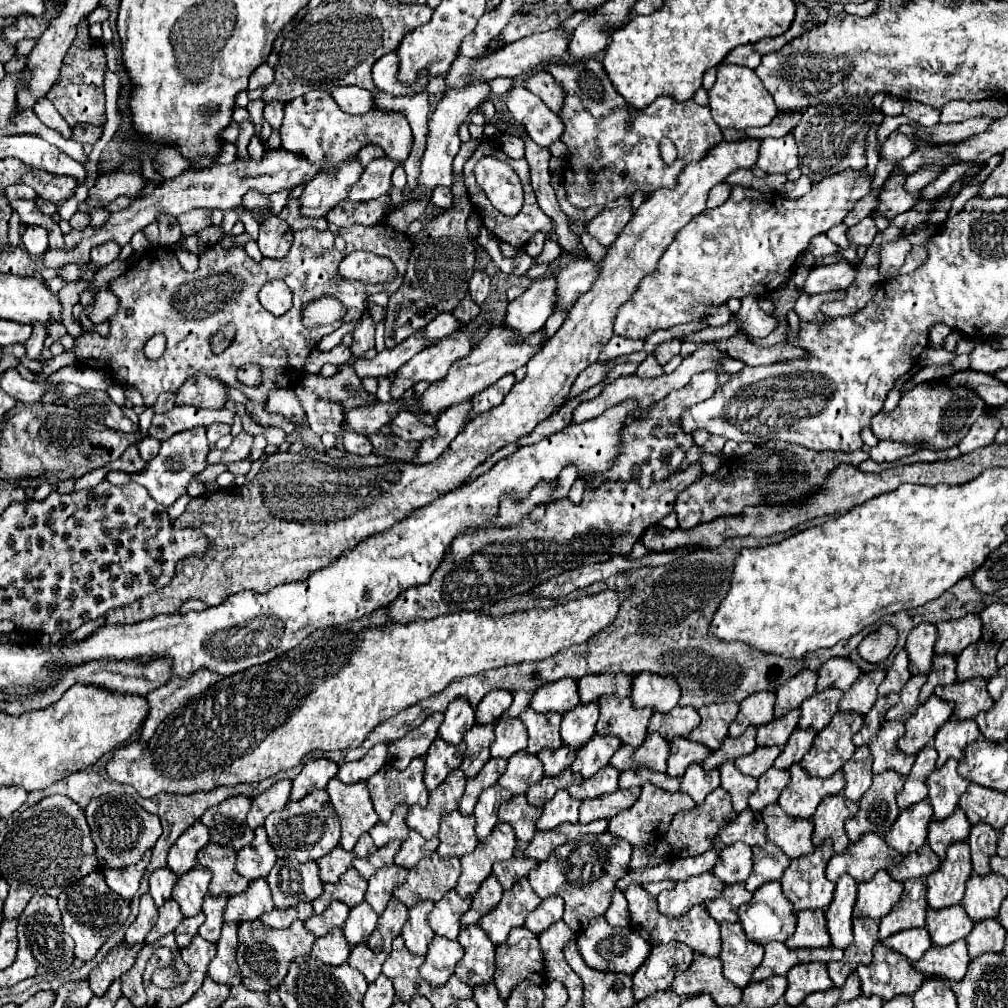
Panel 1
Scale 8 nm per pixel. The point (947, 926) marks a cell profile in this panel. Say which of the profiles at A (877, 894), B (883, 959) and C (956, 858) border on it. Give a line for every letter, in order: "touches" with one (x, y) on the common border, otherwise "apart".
A: apart
B: apart
C: touches (944, 907)

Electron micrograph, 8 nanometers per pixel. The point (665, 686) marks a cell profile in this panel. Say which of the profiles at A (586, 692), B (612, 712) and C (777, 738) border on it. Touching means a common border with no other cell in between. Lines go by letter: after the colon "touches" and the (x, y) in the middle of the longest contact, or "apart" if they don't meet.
A: touches (631, 686)
B: touches (640, 707)
C: apart

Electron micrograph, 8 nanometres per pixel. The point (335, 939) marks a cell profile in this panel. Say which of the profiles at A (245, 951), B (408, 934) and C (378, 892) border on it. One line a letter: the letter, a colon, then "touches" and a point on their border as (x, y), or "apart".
A: touches (311, 946)
B: apart
C: apart

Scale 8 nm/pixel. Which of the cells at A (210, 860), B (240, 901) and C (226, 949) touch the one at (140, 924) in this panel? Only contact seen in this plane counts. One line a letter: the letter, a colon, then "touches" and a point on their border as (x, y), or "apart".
A: apart
B: apart
C: apart

